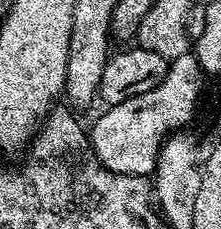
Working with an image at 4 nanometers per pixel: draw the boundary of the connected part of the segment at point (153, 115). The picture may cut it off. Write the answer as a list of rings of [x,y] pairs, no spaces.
[[[186,53],[169,63],[165,76],[150,91],[115,102],[89,127],[94,154],[112,172],[150,176],[158,168],[158,151],[171,132],[181,131],[194,118],[202,98],[204,75],[193,53]]]

